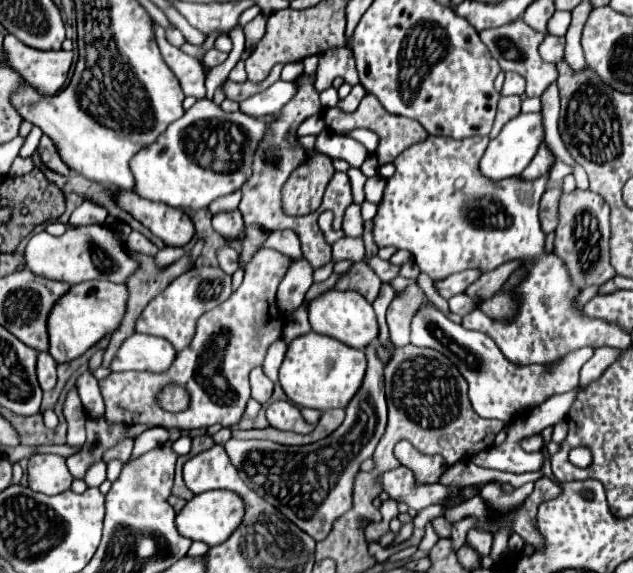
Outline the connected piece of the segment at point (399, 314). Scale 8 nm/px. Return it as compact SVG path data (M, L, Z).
M417 286L417 294L409 292L401 298L395 298L387 308L387 326L389 326L389 340L395 348L409 344L409 322L411 316L419 310L421 302L425 300L421 288Z

